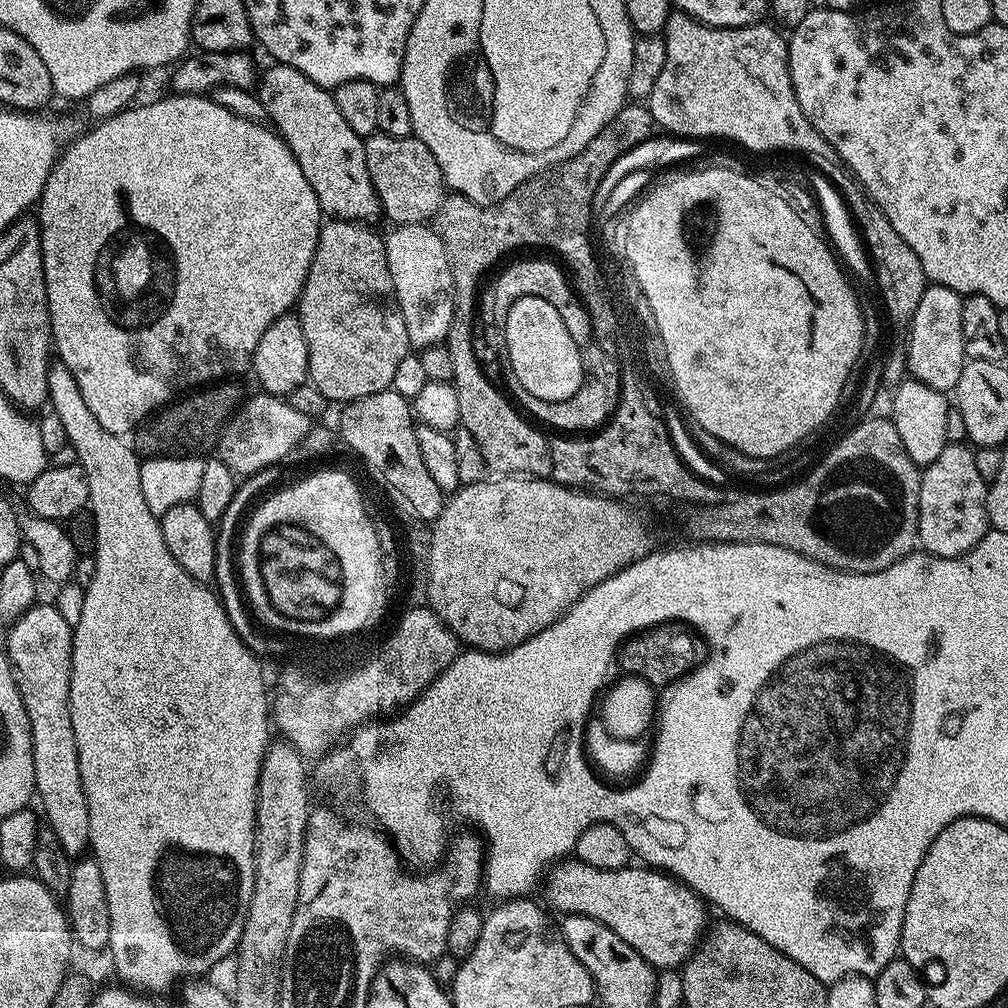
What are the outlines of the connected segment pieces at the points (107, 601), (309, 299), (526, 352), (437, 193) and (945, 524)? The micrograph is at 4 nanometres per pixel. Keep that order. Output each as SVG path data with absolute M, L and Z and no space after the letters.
M59 362L53 363L48 371L48 404L50 410L58 414L66 429L68 443L77 451L82 470L86 470L86 482L90 482L88 502L92 517L96 519L96 569L92 572L92 581L87 581L84 589L82 618L78 618L72 630L70 722L74 722L78 770L82 774L82 790L90 810L90 852L102 870L102 882L106 882L106 902L110 906L108 948L112 952L112 964L127 987L144 994L168 994L164 992L172 987L173 991L181 978L208 974L215 964L222 963L227 956L229 959L240 943L254 890L256 799L262 762L270 743L270 692L268 696L264 672L260 669L261 661L238 638L217 593L207 583L186 574L174 554L170 554L170 546L166 546L166 538L162 538L160 517L146 506L146 498L142 494L142 460L135 447L129 441L127 444L124 436L110 434L110 430L94 418L90 406L86 406L86 398L82 398L82 390L78 390L78 382L74 382L74 374Z
M325 219L320 226L318 246L314 250L314 262L310 262L310 274L306 278L304 289L298 301L298 315L302 326L302 334L306 334L308 380L323 394L325 401L340 400L339 402L347 402L358 398L366 398L366 394L378 394L391 389L395 370L401 364L402 358L409 356L410 345L406 334L406 322L402 322L402 310L398 306L394 282L390 278L390 266L386 262L384 236L381 233L376 233L372 226L359 220Z
M520 300L520 304L512 308L512 320L508 320L508 344L512 344L512 364L516 364L516 373L511 377L515 383L526 386L531 393L545 397L549 402L570 398L572 388L576 388L576 380L580 380L580 360L576 360L576 348L572 348L572 340L568 340L568 332L564 332L560 316L556 316L544 300Z
M377 132L376 135L365 139L364 149L366 150L366 170L370 170L370 182L374 182L374 190L380 199L381 213L385 217L388 215L393 225L423 224L431 221L436 215L438 206L442 206L446 195L446 185L434 154L426 150L424 143L413 135L406 138L394 138Z
M949 442L942 454L938 454L938 458L927 464L920 474L919 547L931 555L946 558L966 554L989 531L987 493L988 484L978 474L973 449L964 442Z

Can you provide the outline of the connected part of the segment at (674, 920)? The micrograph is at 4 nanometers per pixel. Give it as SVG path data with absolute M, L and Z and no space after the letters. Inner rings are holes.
M565 858L553 864L547 873L544 896L560 914L577 912L614 930L614 934L618 934L626 946L634 946L653 969L679 969L705 935L710 924L709 909L692 889L668 873L651 866L639 867L594 870L594 866L586 866L586 862Z

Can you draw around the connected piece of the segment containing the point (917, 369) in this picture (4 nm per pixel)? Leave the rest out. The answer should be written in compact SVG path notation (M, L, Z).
M929 283L922 294L922 302L918 302L918 310L914 310L906 328L908 331L907 371L926 386L937 388L942 393L955 389L966 363L962 338L963 305L964 300L960 293L941 284Z

